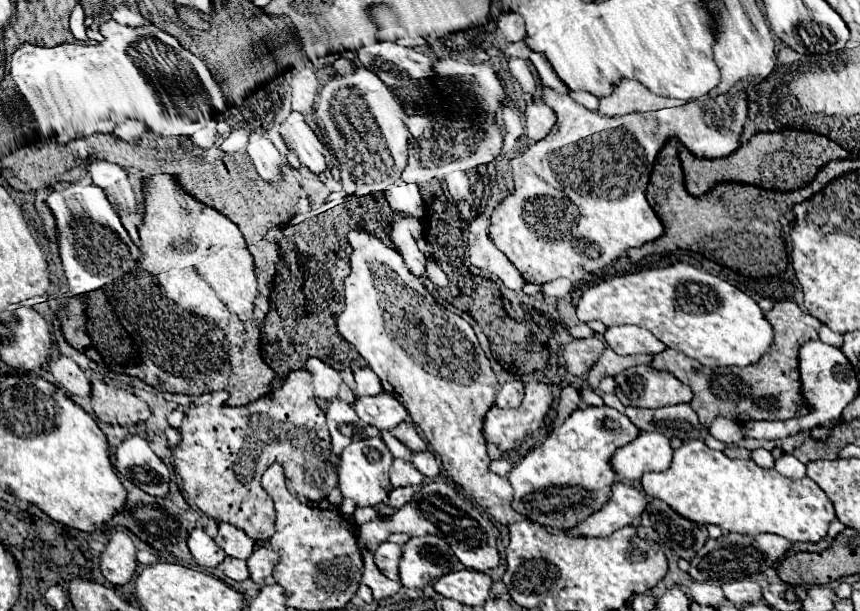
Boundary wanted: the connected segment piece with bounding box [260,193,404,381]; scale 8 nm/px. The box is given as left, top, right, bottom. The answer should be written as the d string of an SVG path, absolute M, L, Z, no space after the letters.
M382 193L376 195L366 195L366 197L348 197L342 205L340 205L340 215L328 215L330 211L324 211L324 219L306 219L298 225L290 225L290 227L280 227L274 229L274 239L280 247L280 257L284 263L284 269L276 269L276 277L274 277L274 291L270 295L270 311L266 313L266 319L262 321L262 335L260 335L260 353L262 359L268 363L268 367L272 367L276 371L276 381L284 381L286 375L294 369L302 369L306 359L316 357L324 363L328 363L334 369L344 369L346 365L350 365L354 359L354 351L352 345L340 337L340 333L336 331L336 317L338 313L344 309L344 279L348 275L350 269L350 253L352 247L346 241L346 233L350 227L360 227L366 225L370 233L374 233L376 237L380 237L384 243L392 245L388 229L390 223L404 217L396 211L392 211L384 199Z

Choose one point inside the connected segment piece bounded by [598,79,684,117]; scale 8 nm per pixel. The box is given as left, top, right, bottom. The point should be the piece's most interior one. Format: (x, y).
(630, 96)

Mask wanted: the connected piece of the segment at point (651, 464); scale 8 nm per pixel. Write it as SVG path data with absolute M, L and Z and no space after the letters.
M642 431L632 443L620 447L612 457L612 469L620 479L638 481L646 471L666 471L672 463L672 445L658 431Z

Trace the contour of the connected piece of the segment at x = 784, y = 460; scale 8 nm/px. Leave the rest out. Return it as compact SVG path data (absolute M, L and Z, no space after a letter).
M784 453L780 459L776 459L776 471L790 479L802 479L806 475L806 467L790 453Z

